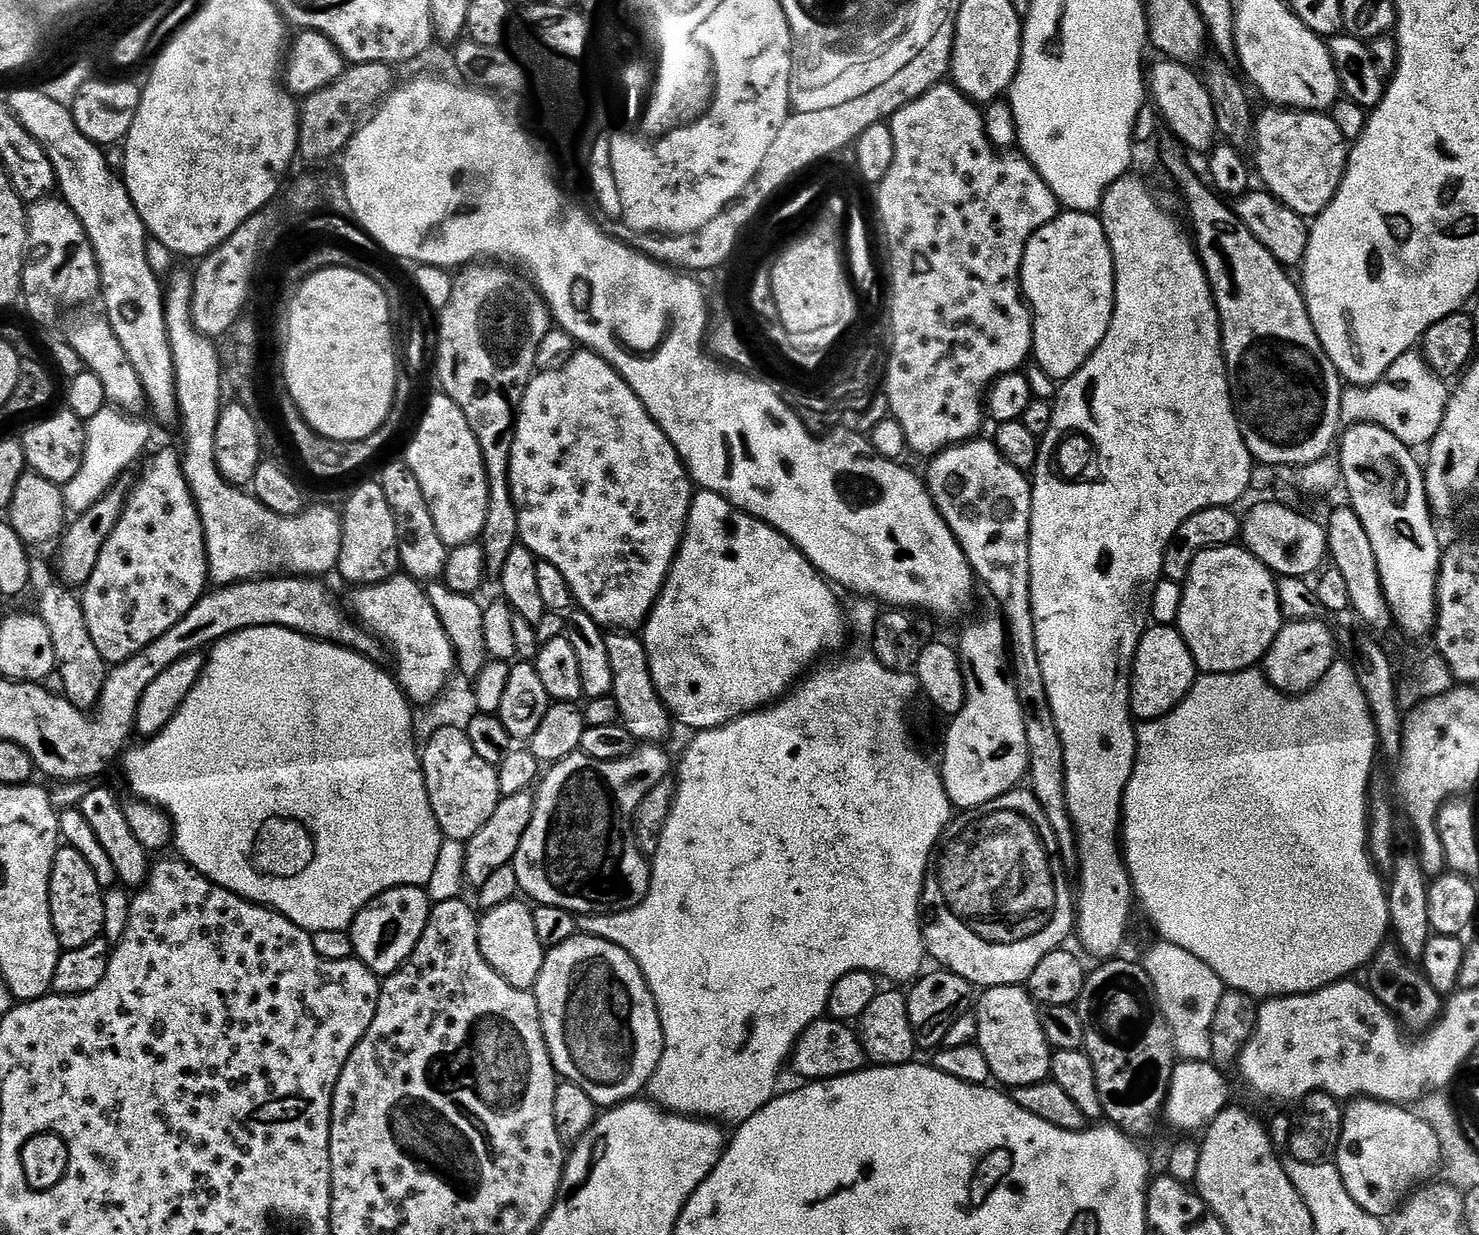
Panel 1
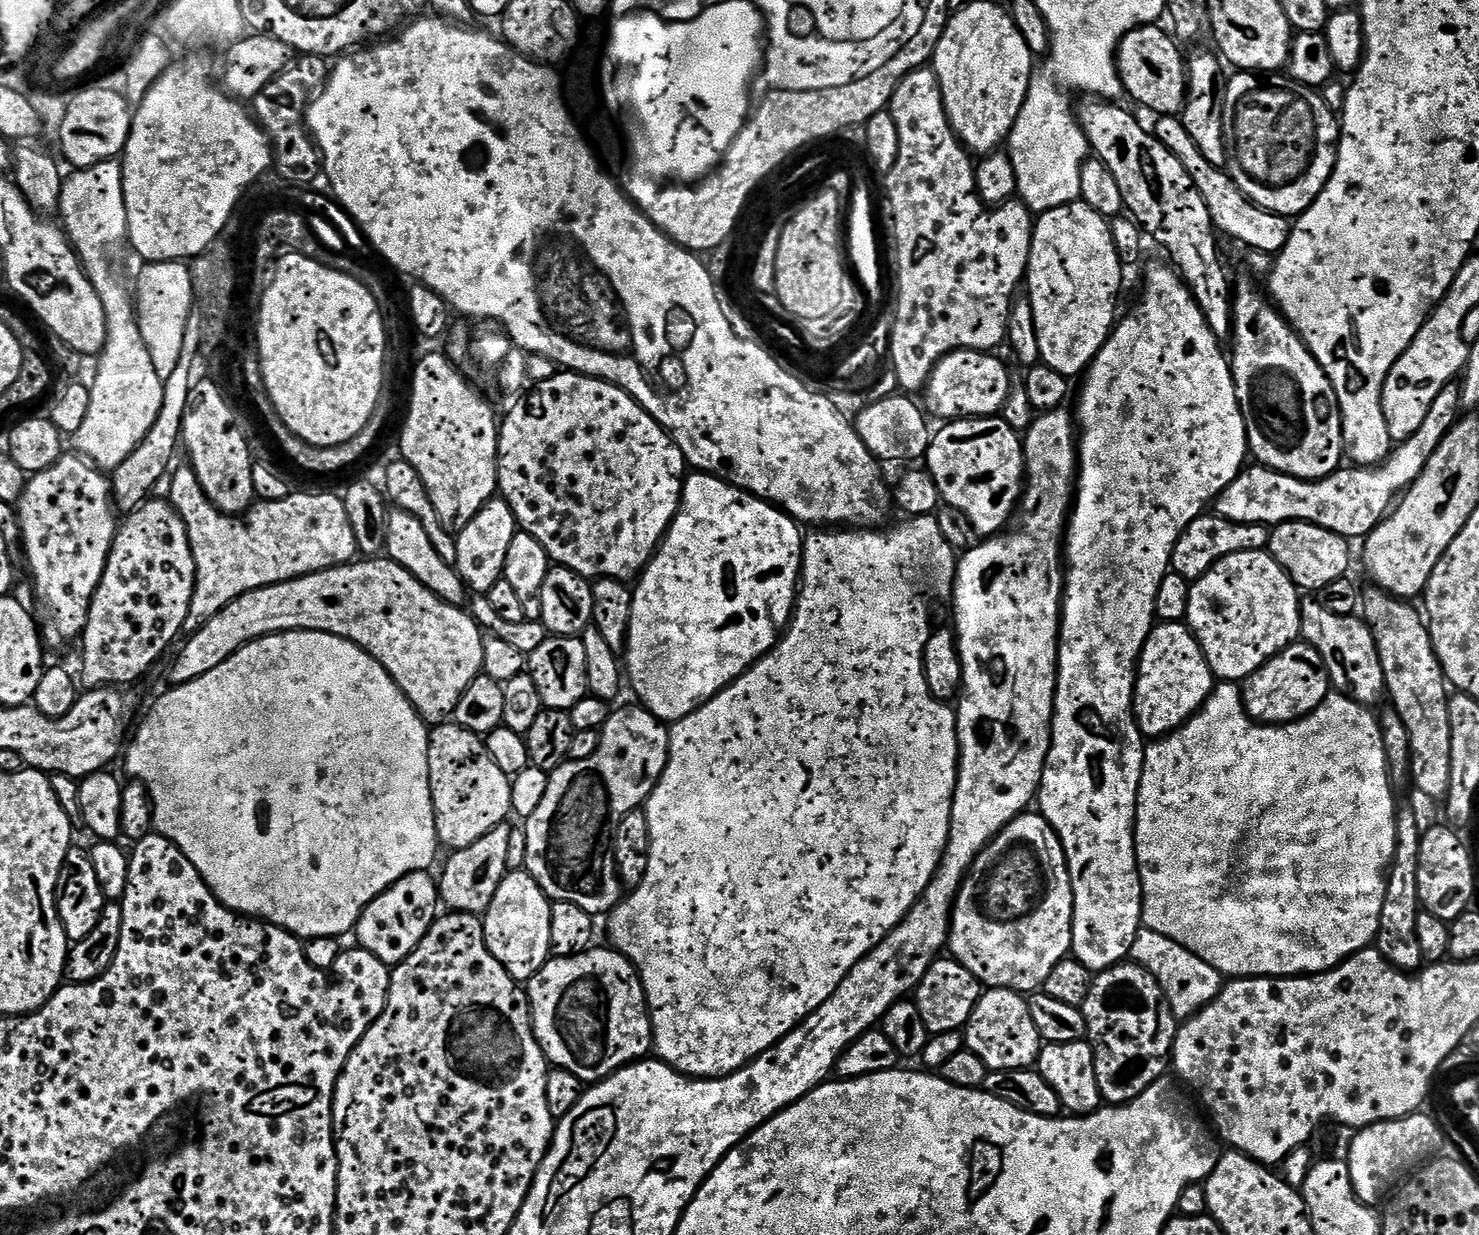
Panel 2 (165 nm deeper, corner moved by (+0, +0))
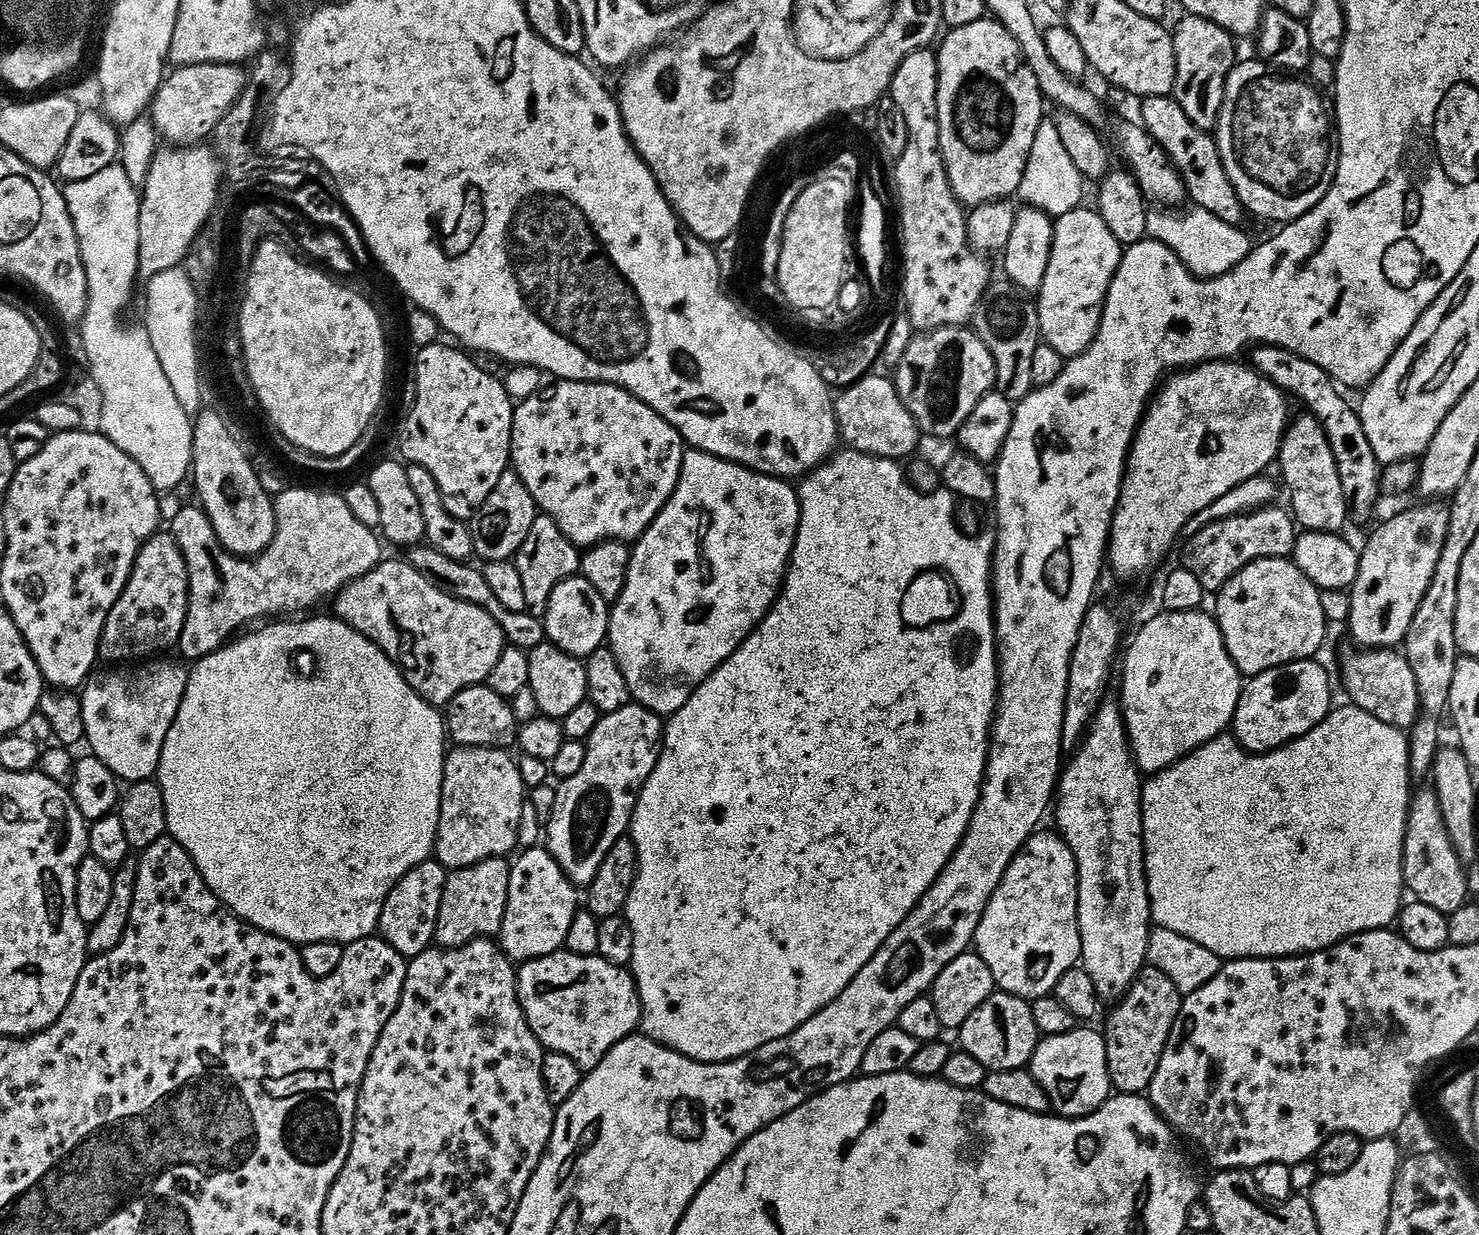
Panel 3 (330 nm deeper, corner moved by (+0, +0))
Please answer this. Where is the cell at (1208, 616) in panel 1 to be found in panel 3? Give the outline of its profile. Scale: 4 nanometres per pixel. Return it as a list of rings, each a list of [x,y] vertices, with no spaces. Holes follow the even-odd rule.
[[[1288,558],[1250,562],[1250,566],[1234,574],[1234,578],[1230,578],[1230,582],[1226,582],[1215,597],[1214,615],[1216,624],[1222,630],[1226,650],[1234,666],[1238,666],[1241,677],[1251,678],[1290,662],[1319,657],[1320,647],[1328,636],[1328,616],[1324,613],[1323,598],[1321,589],[1310,582],[1310,578],[1306,578],[1306,574],[1302,574],[1296,563]]]

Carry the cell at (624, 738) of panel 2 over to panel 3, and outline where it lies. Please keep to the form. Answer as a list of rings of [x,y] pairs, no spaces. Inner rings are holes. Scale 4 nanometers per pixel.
[[[635,702],[617,712],[601,715],[597,728],[586,741],[586,758],[582,770],[559,785],[556,805],[546,825],[546,847],[573,884],[586,886],[594,882],[606,854],[610,854],[610,846],[625,839],[626,833],[631,829],[636,799],[660,760],[665,727],[665,721],[661,717]]]

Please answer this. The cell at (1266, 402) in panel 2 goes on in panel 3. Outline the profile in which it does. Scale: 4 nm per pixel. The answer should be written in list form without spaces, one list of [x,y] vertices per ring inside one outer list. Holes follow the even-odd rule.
[[[1303,414],[1291,421],[1284,440],[1280,443],[1280,455],[1278,457],[1278,469],[1284,475],[1284,484],[1292,495],[1290,511],[1299,527],[1304,532],[1335,532],[1341,531],[1344,523],[1349,523],[1348,503],[1346,494],[1342,490],[1342,478],[1338,478],[1338,462],[1334,462],[1334,450],[1330,450],[1330,442],[1322,430],[1319,422],[1311,414]]]

